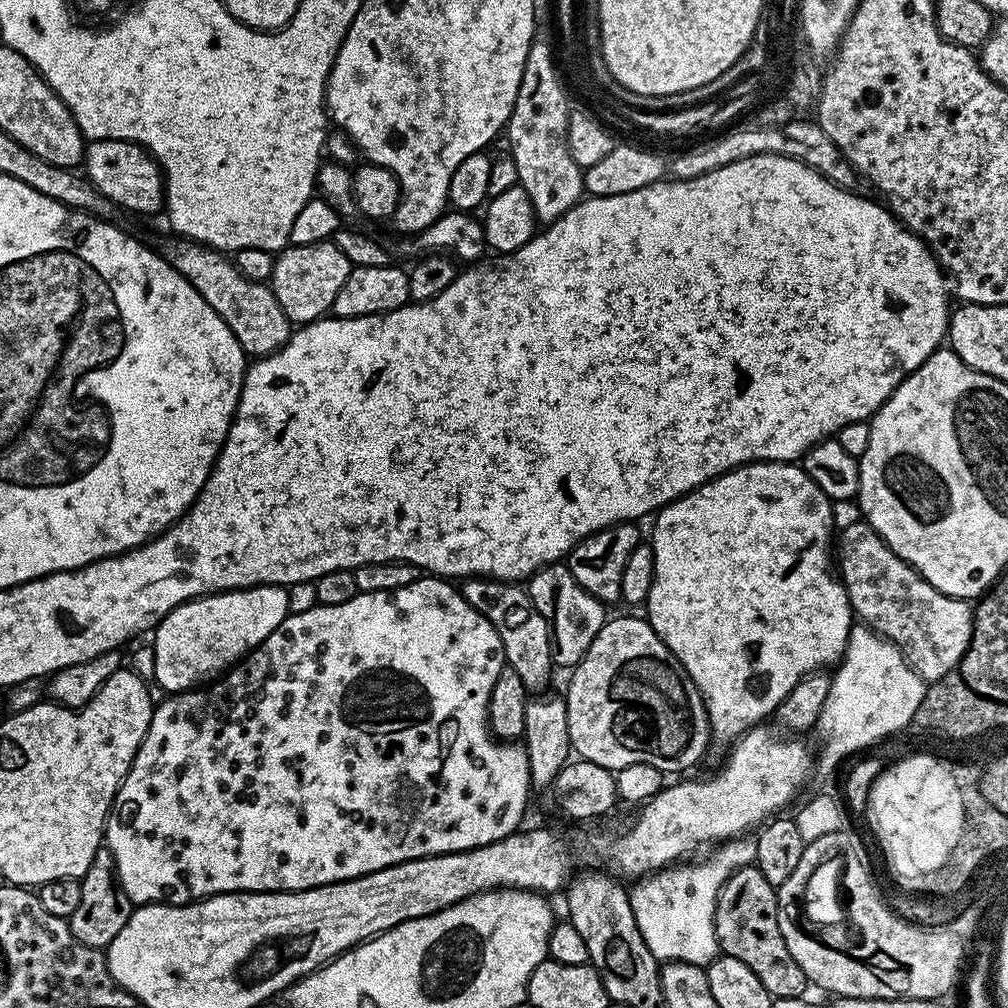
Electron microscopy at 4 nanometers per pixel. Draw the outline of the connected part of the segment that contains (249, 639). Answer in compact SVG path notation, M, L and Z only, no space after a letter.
M279 584L212 592L179 604L154 629L156 641L152 648L156 651L156 661L152 672L157 686L165 688L165 693L175 694L207 685L256 649L288 615L288 589Z

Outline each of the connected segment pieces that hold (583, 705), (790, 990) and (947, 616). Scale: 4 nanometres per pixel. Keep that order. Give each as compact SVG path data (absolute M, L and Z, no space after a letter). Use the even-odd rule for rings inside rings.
M605 619L571 676L566 691L568 729L572 752L579 759L613 770L646 762L671 774L692 768L703 758L710 745L704 699L647 619Z
M755 866L737 868L720 888L714 926L720 952L730 958L738 958L738 962L746 962L746 966L758 974L758 982L766 986L768 993L781 1000L804 996L810 982L802 966L794 962L794 954L786 950L786 938L782 938L782 926L778 926L777 891L777 885L771 884L762 870Z
M866 522L845 524L841 532L838 576L853 613L861 616L877 637L896 644L908 667L926 682L957 671L972 637L973 605L930 586Z

